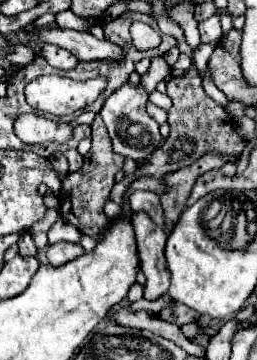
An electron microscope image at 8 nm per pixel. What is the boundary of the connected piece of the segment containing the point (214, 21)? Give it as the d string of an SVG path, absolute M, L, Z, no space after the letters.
M210 16L204 22L200 22L200 36L202 42L218 42L222 38L222 28L220 28L220 16Z

